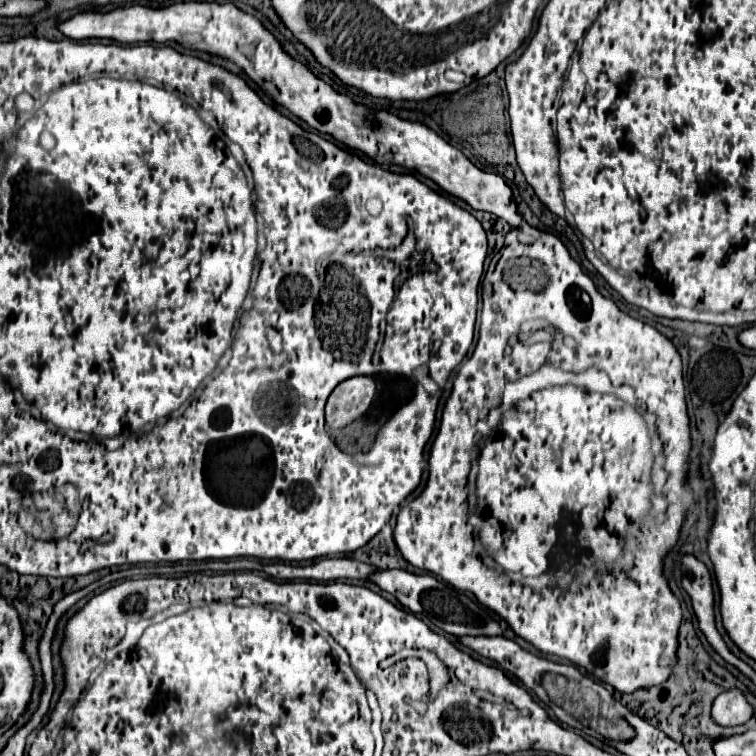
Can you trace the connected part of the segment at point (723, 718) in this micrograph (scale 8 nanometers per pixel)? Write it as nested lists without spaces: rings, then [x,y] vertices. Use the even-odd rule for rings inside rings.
[[[730,690],[720,694],[712,706],[712,718],[720,726],[738,726],[752,716],[752,706],[746,702],[740,690]]]

